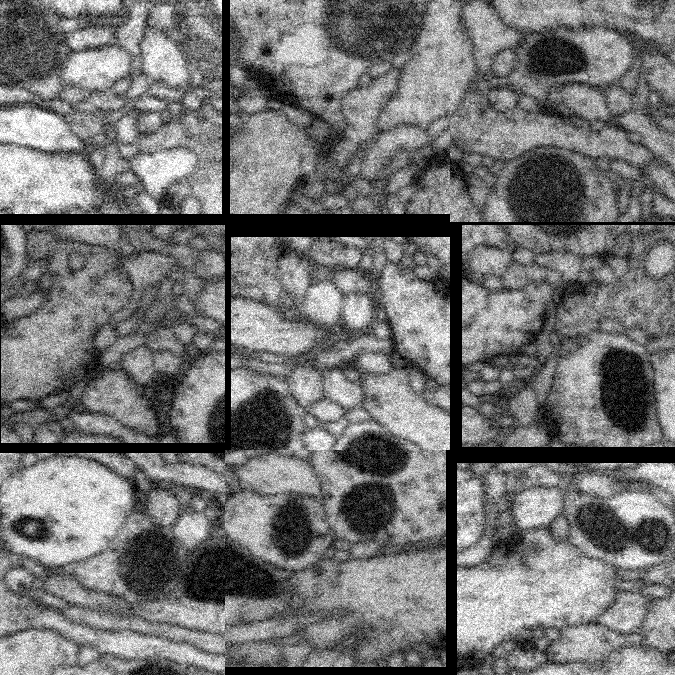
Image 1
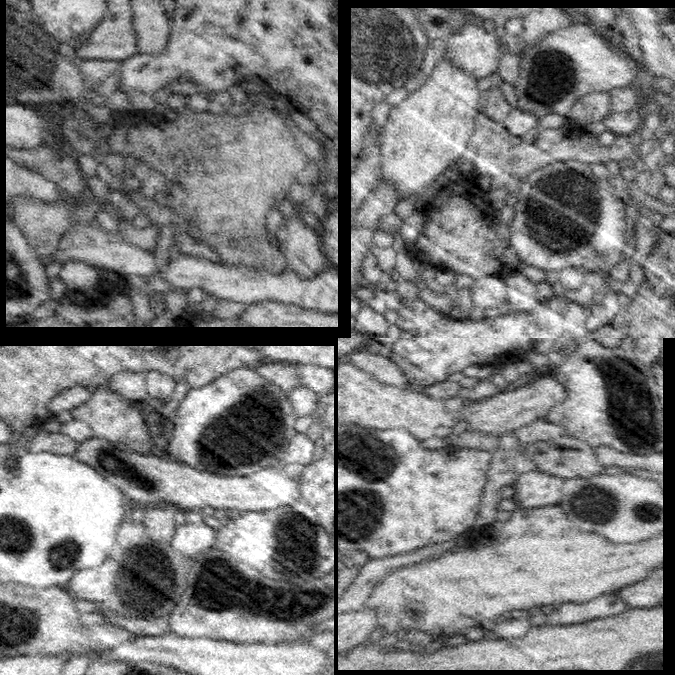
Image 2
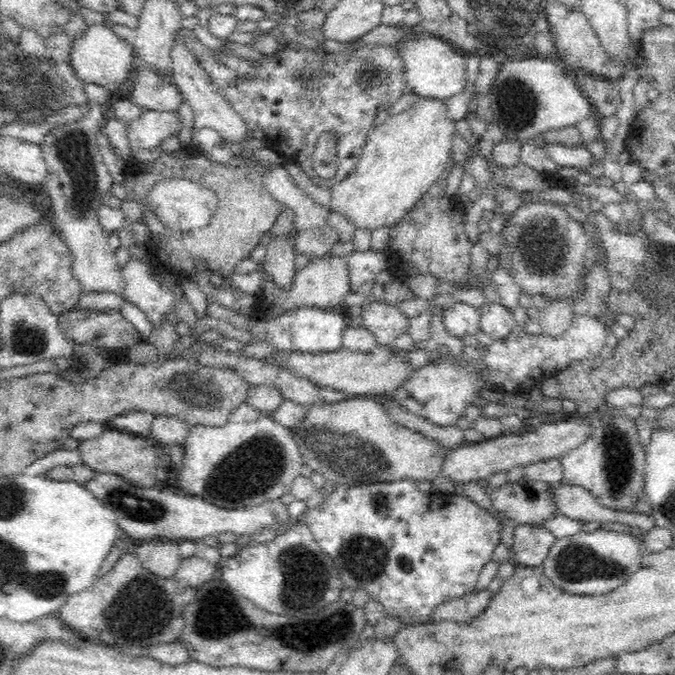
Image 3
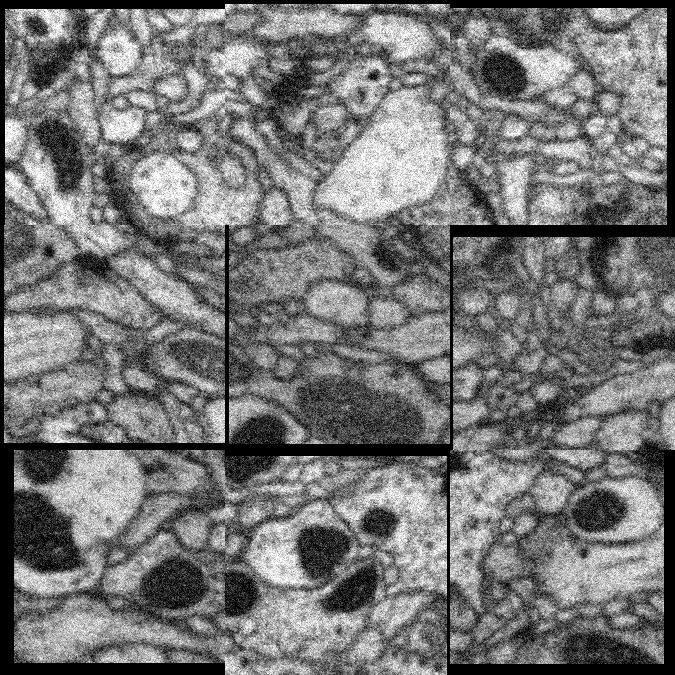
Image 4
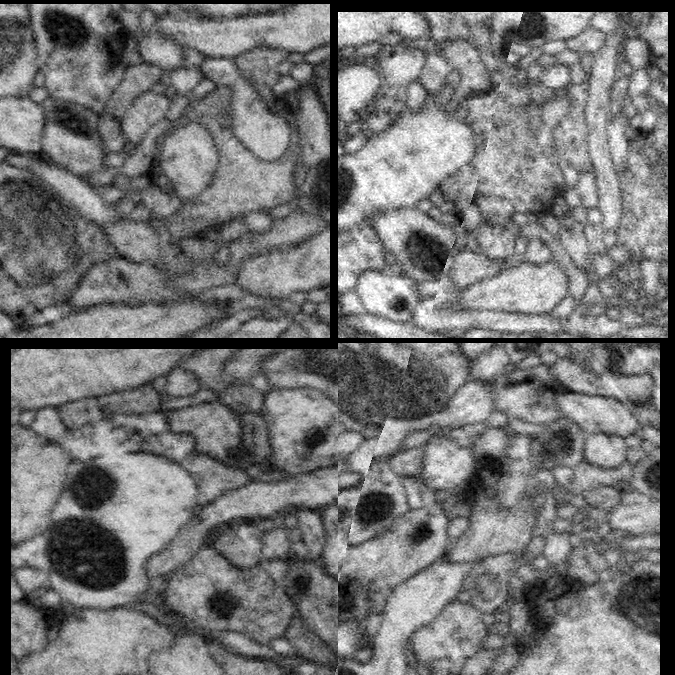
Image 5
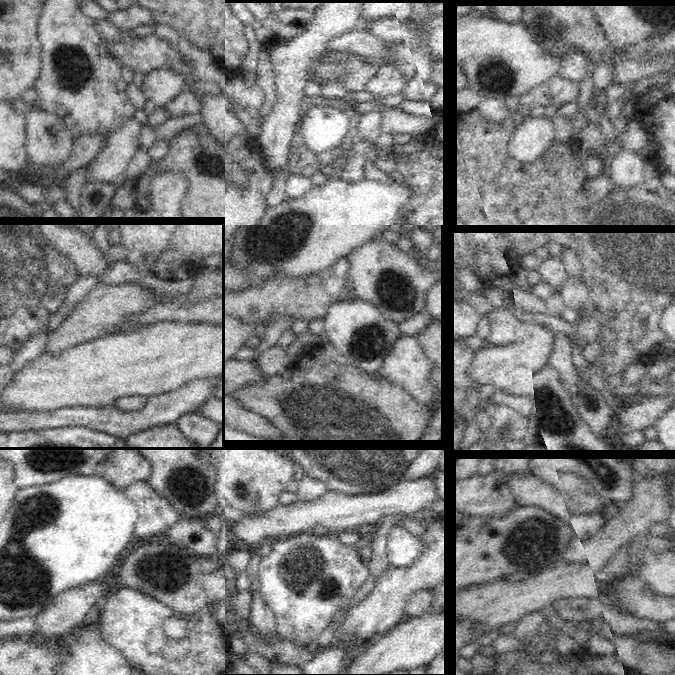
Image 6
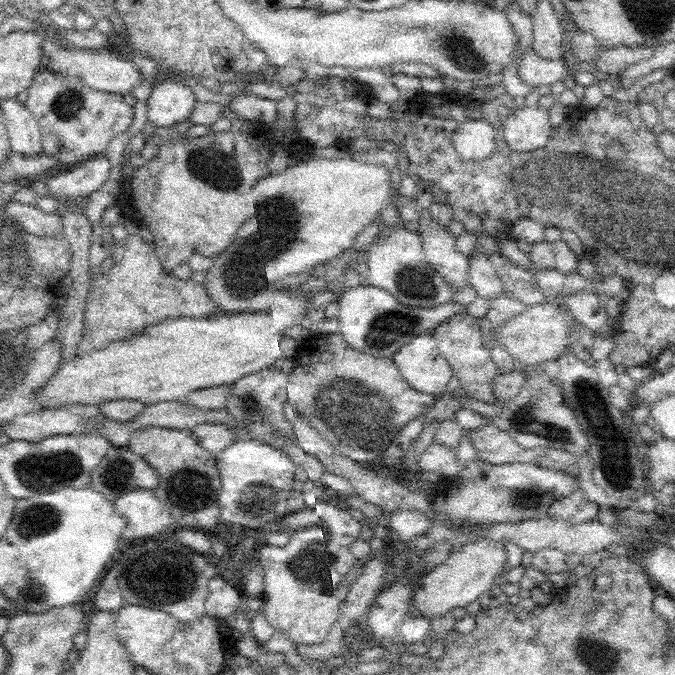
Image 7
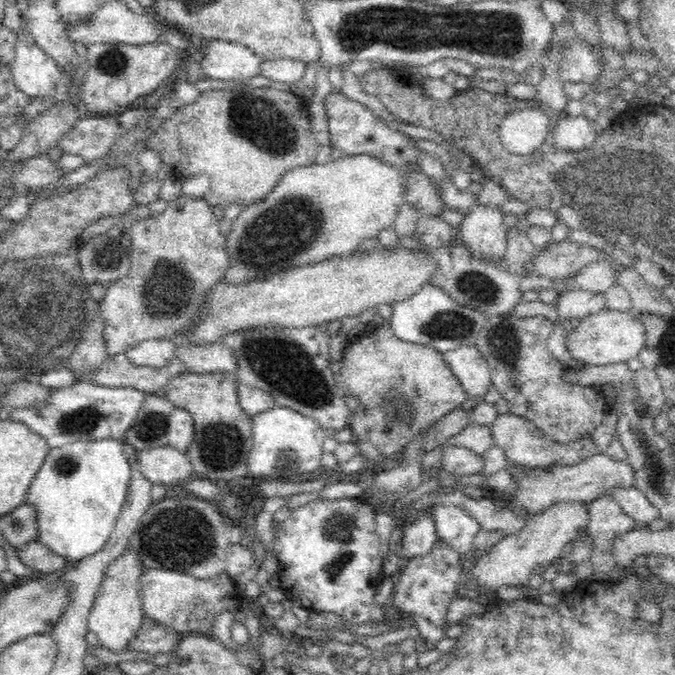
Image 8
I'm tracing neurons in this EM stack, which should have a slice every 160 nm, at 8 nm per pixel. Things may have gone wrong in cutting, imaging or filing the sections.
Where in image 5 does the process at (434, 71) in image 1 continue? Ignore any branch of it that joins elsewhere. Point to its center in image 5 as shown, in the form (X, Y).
(398, 167)

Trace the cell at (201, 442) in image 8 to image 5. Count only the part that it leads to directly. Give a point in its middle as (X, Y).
(216, 428)

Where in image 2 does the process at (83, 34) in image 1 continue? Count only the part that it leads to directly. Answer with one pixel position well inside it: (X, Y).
(113, 38)

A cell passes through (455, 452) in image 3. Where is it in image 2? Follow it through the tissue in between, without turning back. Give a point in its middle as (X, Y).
(498, 415)

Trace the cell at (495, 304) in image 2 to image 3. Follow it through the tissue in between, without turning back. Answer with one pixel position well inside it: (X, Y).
(462, 320)

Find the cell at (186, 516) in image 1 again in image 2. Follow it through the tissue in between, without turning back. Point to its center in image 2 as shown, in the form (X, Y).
(191, 539)

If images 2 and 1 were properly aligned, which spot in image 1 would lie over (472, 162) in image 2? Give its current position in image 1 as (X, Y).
(459, 138)

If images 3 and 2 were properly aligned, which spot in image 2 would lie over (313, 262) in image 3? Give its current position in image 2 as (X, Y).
(331, 233)

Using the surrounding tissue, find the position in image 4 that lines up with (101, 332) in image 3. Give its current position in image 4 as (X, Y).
(99, 290)

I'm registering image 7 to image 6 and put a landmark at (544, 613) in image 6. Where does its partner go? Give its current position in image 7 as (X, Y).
(529, 563)

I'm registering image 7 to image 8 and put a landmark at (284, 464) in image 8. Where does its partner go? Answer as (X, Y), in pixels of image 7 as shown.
(259, 509)

